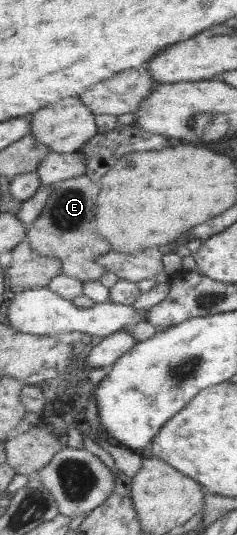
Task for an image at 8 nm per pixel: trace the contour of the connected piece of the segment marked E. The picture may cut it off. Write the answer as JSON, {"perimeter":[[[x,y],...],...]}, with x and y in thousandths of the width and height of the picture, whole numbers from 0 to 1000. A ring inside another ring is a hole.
{"perimeter":[[[367,329],[249,340],[224,350],[219,370],[203,374],[186,398],[118,432],[114,450],[152,471],[266,486],[266,510],[354,527],[422,525],[439,518],[451,499],[414,484],[477,467],[456,447],[418,430],[409,415],[426,348]]]}

